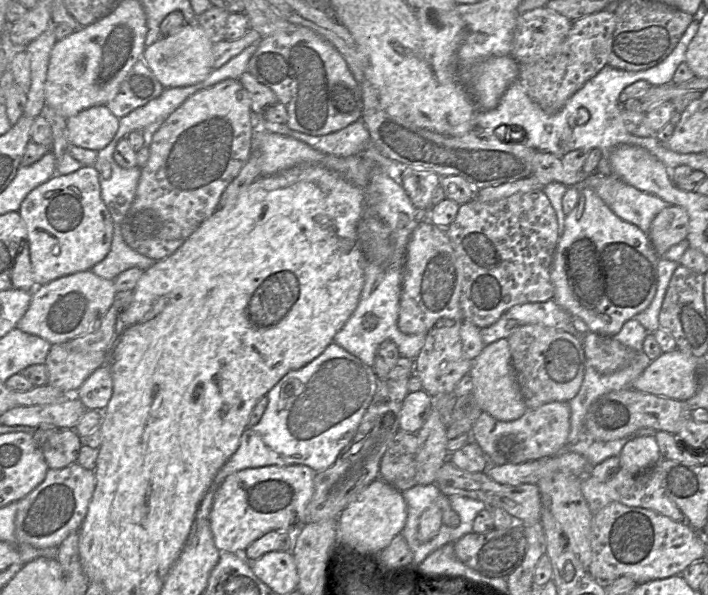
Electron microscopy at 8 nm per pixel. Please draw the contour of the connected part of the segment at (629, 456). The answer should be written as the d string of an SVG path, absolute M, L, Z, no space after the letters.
M654 435L629 440L620 452L620 468L639 474L664 459Z

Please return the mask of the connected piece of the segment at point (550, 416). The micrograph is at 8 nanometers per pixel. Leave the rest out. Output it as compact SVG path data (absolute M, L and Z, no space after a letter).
M551 402L527 409L520 418L507 422L482 412L473 426L473 441L480 446L489 462L497 466L556 456L568 447L570 415L568 402Z

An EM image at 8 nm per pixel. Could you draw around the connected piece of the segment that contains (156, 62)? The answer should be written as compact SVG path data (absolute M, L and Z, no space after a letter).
M184 24L145 47L143 61L164 88L186 87L203 81L213 70L212 42L198 24Z

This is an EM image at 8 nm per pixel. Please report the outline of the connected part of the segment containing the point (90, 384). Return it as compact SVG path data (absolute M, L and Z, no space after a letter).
M105 365L96 369L76 392L87 410L104 411L111 396L112 376Z

